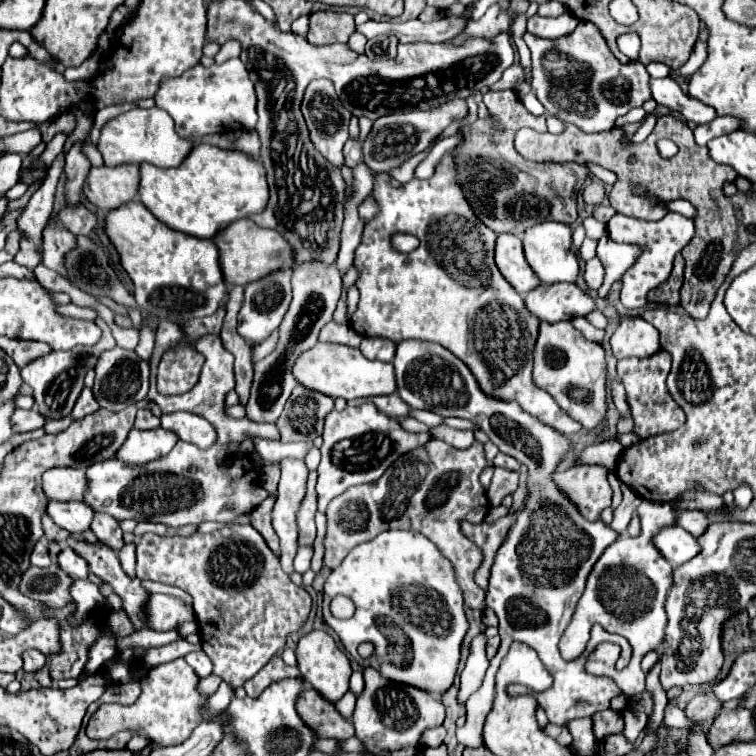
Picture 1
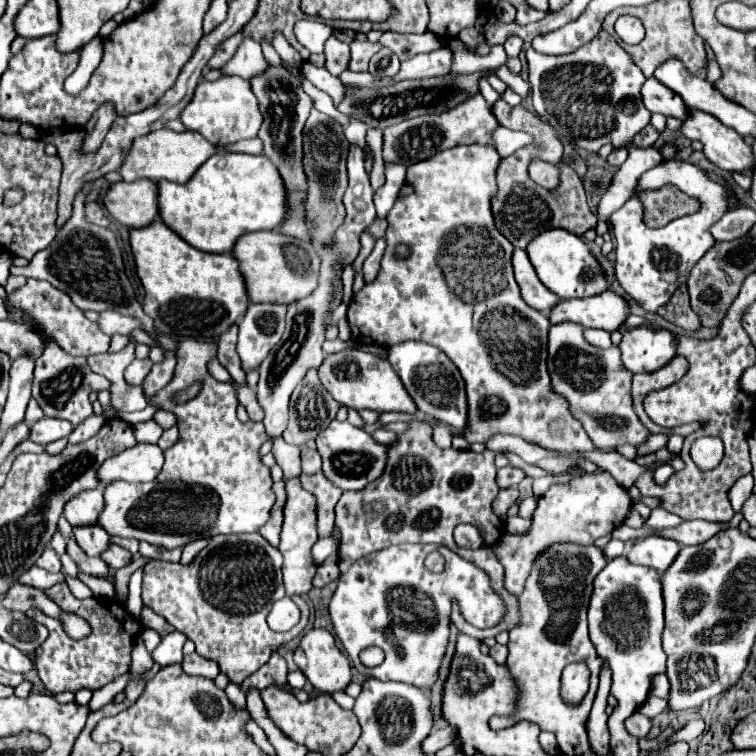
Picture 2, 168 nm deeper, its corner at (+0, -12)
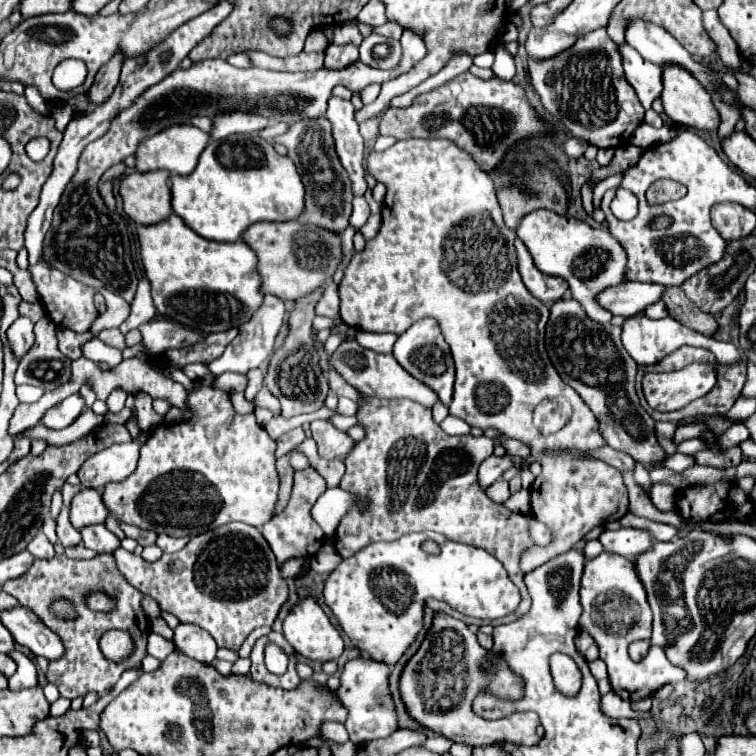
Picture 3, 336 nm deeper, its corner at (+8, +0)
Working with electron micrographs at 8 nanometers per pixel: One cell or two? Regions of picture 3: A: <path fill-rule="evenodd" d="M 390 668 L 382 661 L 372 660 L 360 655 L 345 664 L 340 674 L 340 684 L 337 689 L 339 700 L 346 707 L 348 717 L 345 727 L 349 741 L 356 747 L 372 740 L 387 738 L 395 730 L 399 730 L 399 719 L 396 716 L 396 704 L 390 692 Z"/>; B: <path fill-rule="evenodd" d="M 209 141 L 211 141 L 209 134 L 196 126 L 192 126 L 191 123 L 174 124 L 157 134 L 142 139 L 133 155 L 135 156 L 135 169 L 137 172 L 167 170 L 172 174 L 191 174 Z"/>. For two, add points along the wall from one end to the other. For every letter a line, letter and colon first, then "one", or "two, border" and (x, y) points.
A: one
B: one

